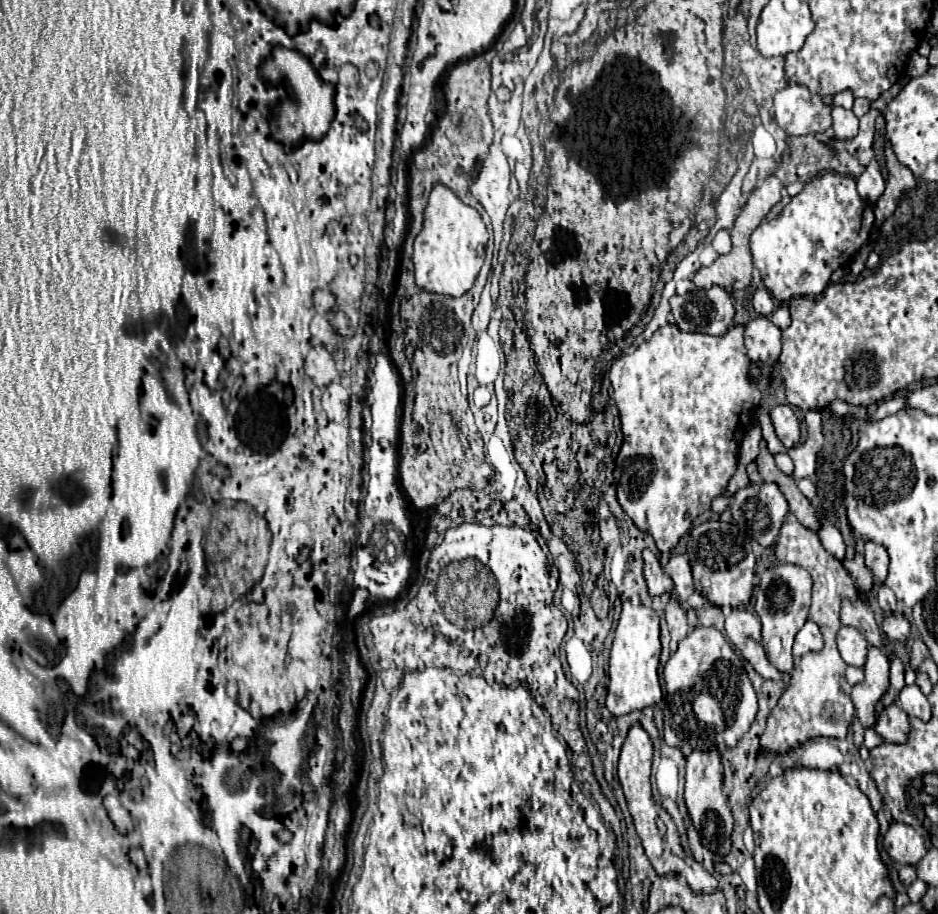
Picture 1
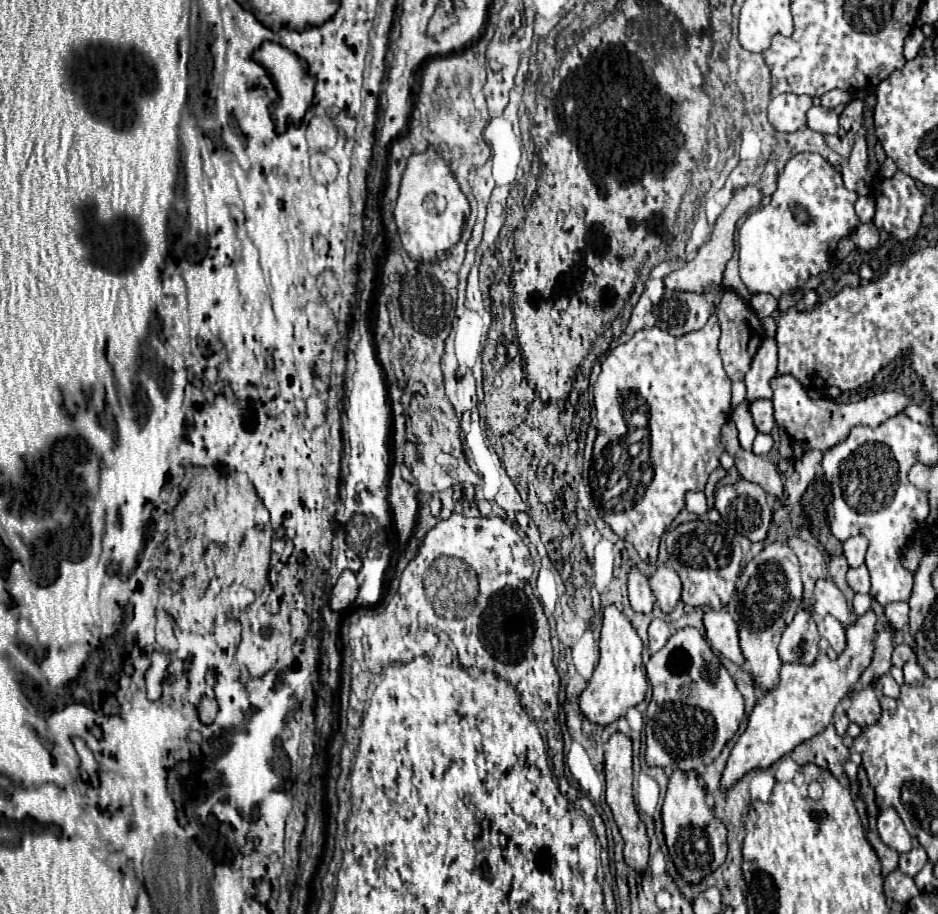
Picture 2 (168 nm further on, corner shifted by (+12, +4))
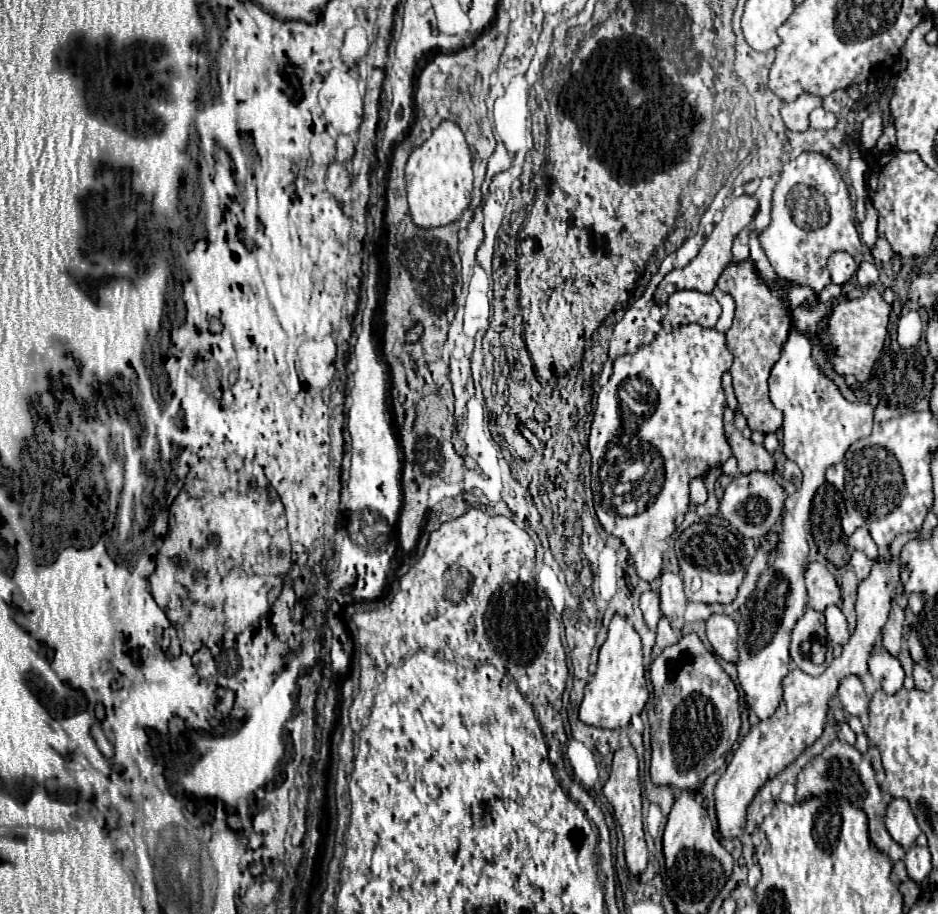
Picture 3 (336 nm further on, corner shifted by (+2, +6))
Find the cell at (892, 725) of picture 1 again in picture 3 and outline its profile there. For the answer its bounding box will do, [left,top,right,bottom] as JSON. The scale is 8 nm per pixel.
[837,675,869,715]

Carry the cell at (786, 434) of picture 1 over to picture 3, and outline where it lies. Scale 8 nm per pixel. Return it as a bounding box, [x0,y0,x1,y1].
[717,259,793,433]

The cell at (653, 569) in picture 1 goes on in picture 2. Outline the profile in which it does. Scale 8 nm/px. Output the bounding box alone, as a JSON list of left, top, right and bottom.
[629,567,655,613]

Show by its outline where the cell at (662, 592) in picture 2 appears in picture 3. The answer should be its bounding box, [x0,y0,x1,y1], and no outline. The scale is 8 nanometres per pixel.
[659,573,687,631]

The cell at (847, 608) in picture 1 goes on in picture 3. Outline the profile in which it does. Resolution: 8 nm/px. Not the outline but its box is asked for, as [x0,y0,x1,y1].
[805,561,841,611]

